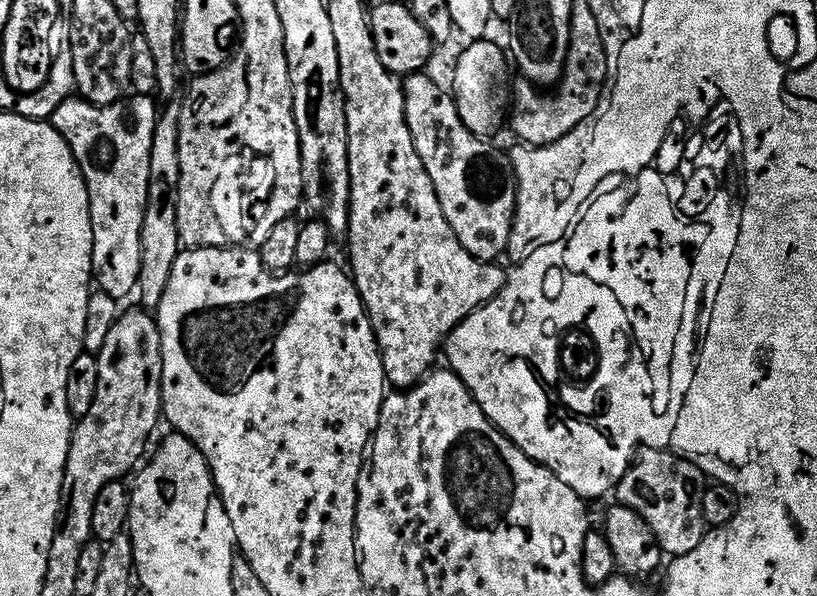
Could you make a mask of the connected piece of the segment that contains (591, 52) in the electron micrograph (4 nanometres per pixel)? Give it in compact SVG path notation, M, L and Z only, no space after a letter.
M575 33L571 49L568 53L568 61L564 64L564 74L555 85L556 93L547 96L547 91L538 90L537 85L532 82L525 83L524 93L515 97L514 111L510 116L510 128L516 131L516 136L524 146L532 148L545 148L562 139L570 130L574 130L600 104L604 89L609 79L608 60L600 54L599 45L588 44L584 33Z

